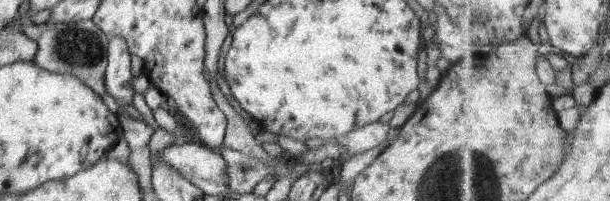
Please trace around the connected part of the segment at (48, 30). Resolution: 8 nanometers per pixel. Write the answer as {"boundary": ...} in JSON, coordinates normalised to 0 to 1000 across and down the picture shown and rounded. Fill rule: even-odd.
{"boundary":[[[149,95],[102,119],[43,124],[38,159],[61,214],[62,254],[52,303],[61,328],[89,363],[121,368],[162,478],[175,458],[172,353],[175,338],[175,229],[180,184]]]}

